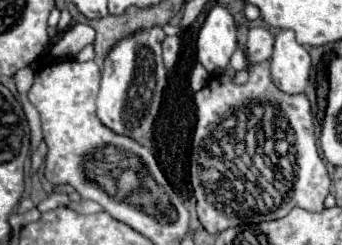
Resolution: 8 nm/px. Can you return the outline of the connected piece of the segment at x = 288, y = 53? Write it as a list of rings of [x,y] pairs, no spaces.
[[[290,29],[280,31],[276,35],[270,65],[270,73],[276,87],[280,87],[288,95],[304,93],[310,81],[310,67],[310,53],[296,41],[294,33]]]

